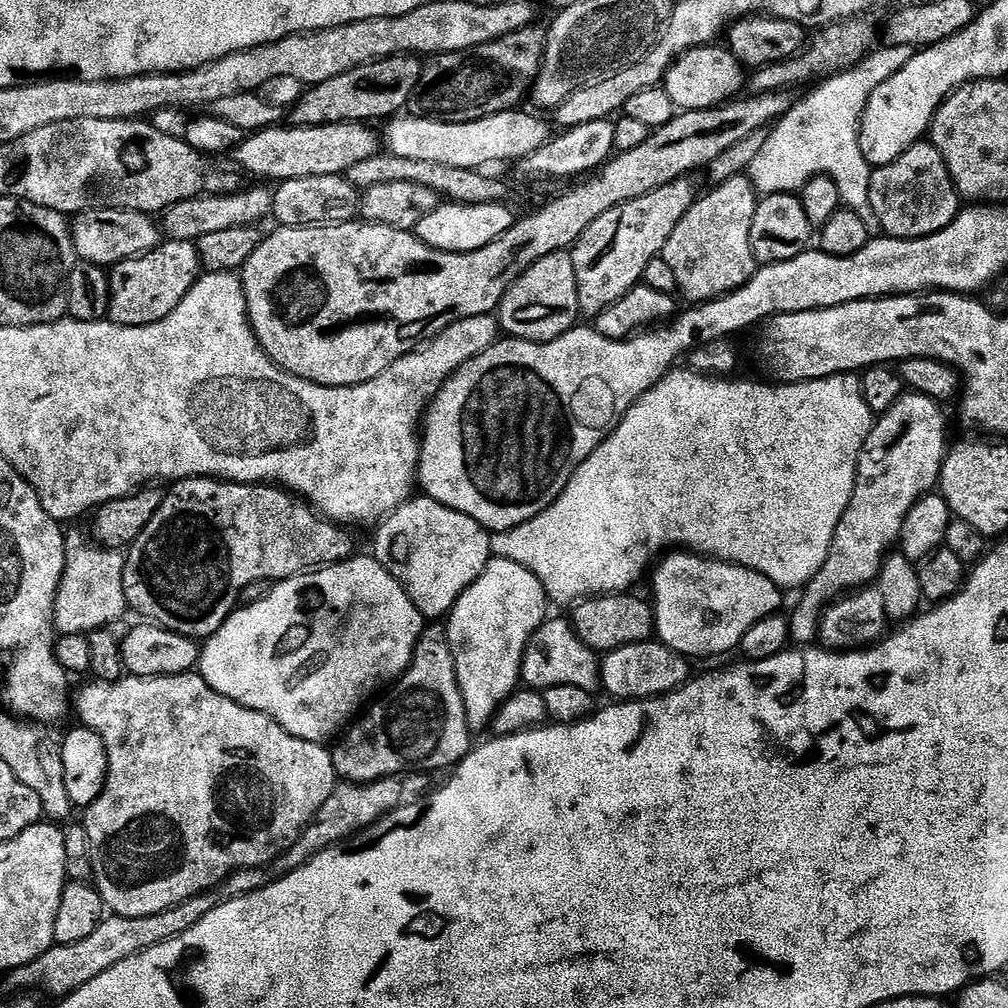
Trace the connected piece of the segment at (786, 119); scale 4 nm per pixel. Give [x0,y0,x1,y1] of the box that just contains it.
[746,45,916,225]

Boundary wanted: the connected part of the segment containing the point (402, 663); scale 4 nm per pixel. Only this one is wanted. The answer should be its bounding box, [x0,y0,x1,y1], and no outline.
[199,555,426,744]

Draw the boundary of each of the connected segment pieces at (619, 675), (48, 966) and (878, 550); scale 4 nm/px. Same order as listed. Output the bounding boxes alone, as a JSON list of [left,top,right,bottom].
[[600,640,689,702],[3,771,430,998],[788,390,950,646]]

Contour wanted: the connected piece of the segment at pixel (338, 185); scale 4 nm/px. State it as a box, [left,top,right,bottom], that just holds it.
[271,174,361,228]

